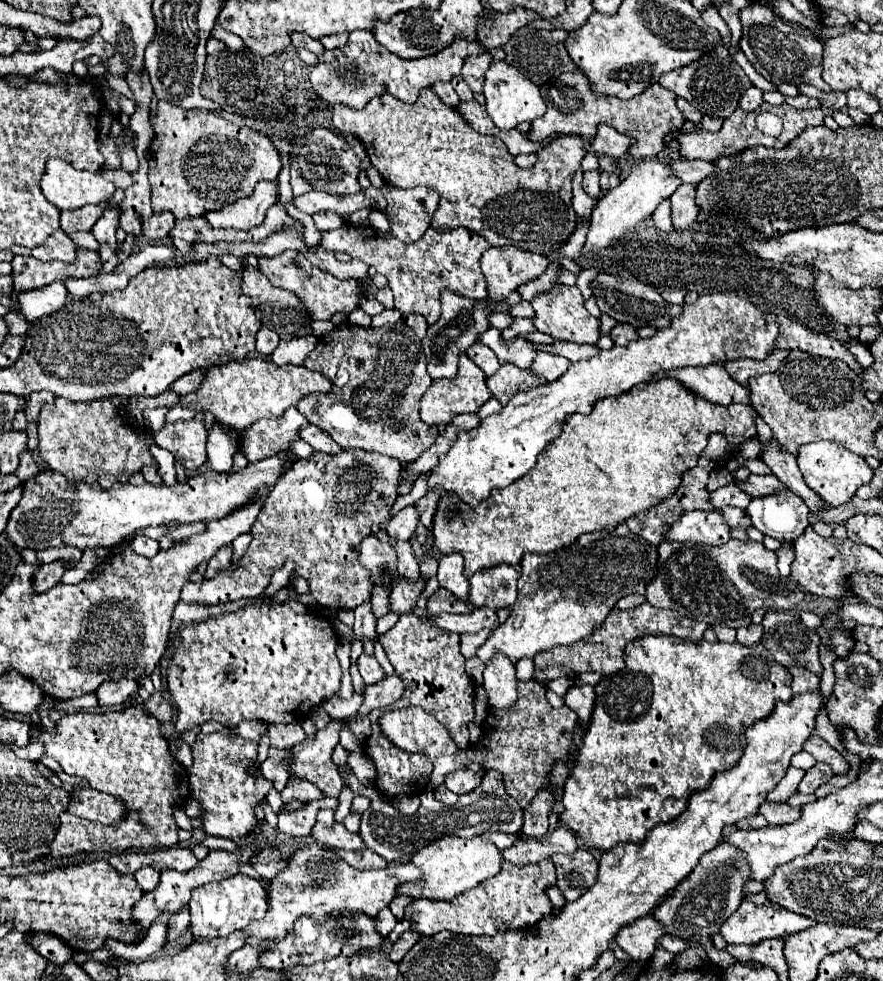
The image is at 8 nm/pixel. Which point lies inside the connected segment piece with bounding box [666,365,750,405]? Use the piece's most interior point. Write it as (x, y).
(713, 383)

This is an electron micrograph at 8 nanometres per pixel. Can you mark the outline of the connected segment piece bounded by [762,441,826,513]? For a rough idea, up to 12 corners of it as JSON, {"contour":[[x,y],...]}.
{"contour":[[772,441],[762,461],[812,513],[826,509],[800,475],[796,457]]}

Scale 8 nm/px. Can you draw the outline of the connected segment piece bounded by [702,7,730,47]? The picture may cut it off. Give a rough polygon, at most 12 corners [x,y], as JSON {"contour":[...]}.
{"contour":[[716,7],[702,11],[706,25],[720,33],[722,41],[730,43],[728,25],[720,17]]}

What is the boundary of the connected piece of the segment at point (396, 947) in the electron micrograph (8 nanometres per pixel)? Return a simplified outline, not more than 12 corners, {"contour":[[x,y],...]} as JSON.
{"contour":[[406,931],[390,949],[390,961],[402,957],[420,941],[418,933]]}

